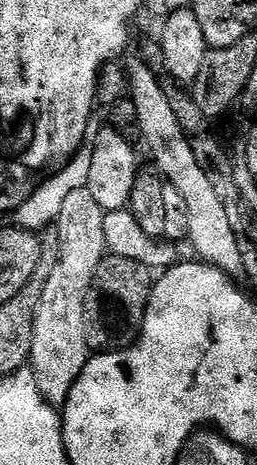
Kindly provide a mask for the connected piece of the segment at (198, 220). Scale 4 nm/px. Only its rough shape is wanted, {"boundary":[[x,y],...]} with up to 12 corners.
{"boundary":[[125,61],[153,167],[188,202],[188,244],[241,277],[240,250],[170,92]]}

